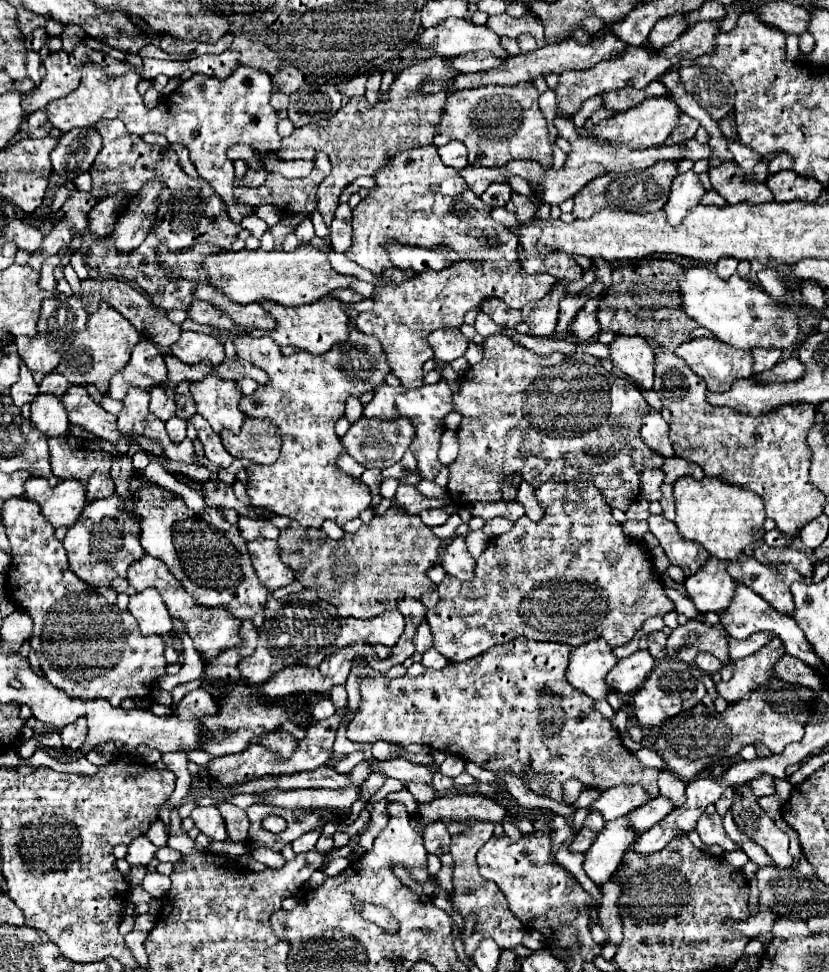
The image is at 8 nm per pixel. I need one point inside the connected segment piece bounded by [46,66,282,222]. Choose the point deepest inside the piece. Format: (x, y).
(207, 115)

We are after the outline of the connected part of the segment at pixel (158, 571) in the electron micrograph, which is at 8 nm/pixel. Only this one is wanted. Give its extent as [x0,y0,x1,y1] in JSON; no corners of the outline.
[128,554,242,662]

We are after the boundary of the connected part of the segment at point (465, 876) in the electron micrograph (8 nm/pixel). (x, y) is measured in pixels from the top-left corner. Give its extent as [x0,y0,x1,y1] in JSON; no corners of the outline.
[450,822,524,954]

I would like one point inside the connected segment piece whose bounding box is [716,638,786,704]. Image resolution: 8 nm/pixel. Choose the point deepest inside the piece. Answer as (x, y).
(755, 669)

